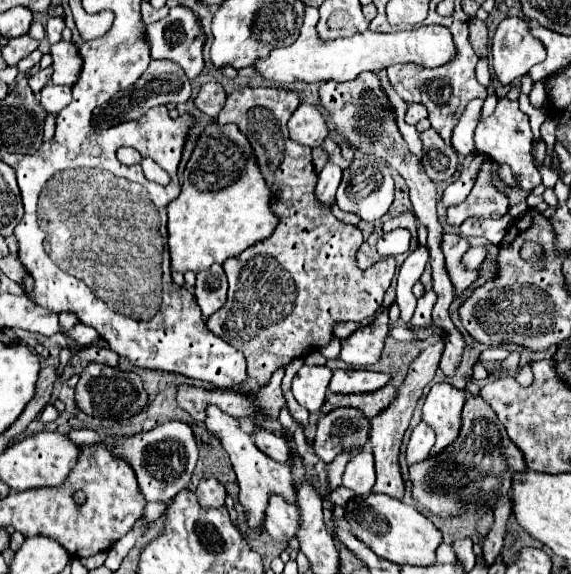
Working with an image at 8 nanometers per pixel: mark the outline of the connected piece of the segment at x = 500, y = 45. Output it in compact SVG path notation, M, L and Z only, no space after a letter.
M508 17L498 25L492 39L492 69L502 85L510 85L544 59L544 45L530 35L522 17Z

